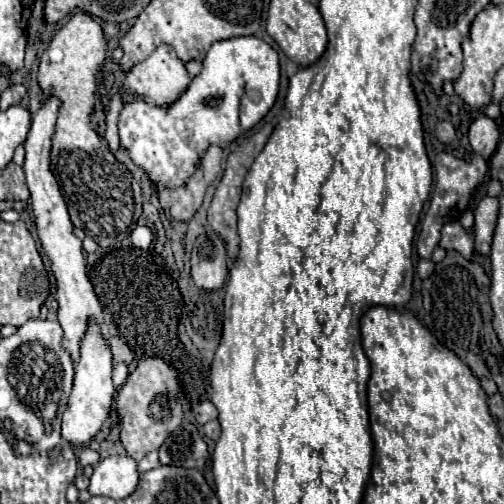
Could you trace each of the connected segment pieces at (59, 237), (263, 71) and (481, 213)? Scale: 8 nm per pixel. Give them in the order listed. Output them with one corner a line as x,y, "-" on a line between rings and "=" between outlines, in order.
48,99
42,103
42,107
38,109
28,139
24,141
24,149
26,149
26,161
24,161
24,173
26,173
26,183
30,189
30,201
32,201
32,211
34,211
34,221
36,221
36,229
38,229
38,237
40,243
44,247
46,257
52,263
52,273
56,277
56,301
58,301
58,323
64,331
62,337
62,345
68,351
68,355
72,357
72,361
76,363
80,359
80,345
84,339
84,333
88,331
90,321
94,319
100,335
110,341
112,333
108,329
108,323
104,319
100,301
94,293
94,287
86,275
86,261
84,261
84,249
82,249
82,241
74,235
74,225
70,221
64,197
60,193
60,187
50,171
50,139
54,133
54,123
56,123
56,113
58,113
58,99
=
232,37
216,41
202,71
188,89
170,105
152,107
144,101
124,103
118,117
120,147
142,169
152,189
174,189
188,183
198,161
210,145
226,149
234,139
250,131
270,111
278,97
278,53
258,37
=
484,197
478,203
474,215
476,215
476,221
474,221
474,253
490,255
492,235
494,235
496,219
498,219
498,199

